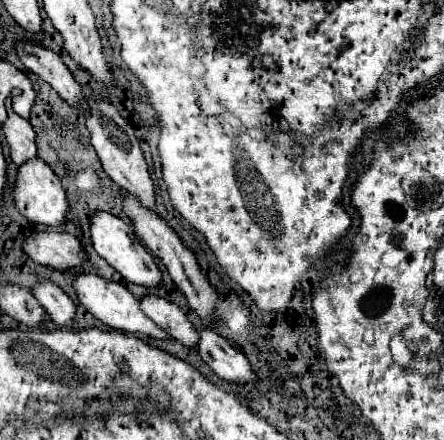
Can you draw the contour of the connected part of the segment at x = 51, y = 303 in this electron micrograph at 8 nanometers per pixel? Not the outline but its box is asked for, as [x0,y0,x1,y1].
[31,282,75,326]

